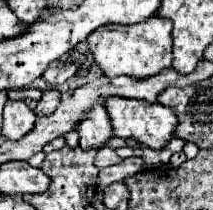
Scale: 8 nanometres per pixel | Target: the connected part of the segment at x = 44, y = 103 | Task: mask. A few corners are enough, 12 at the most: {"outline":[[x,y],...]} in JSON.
{"outline":[[48,89],[38,101],[36,115],[52,115],[60,103],[60,91]]}

